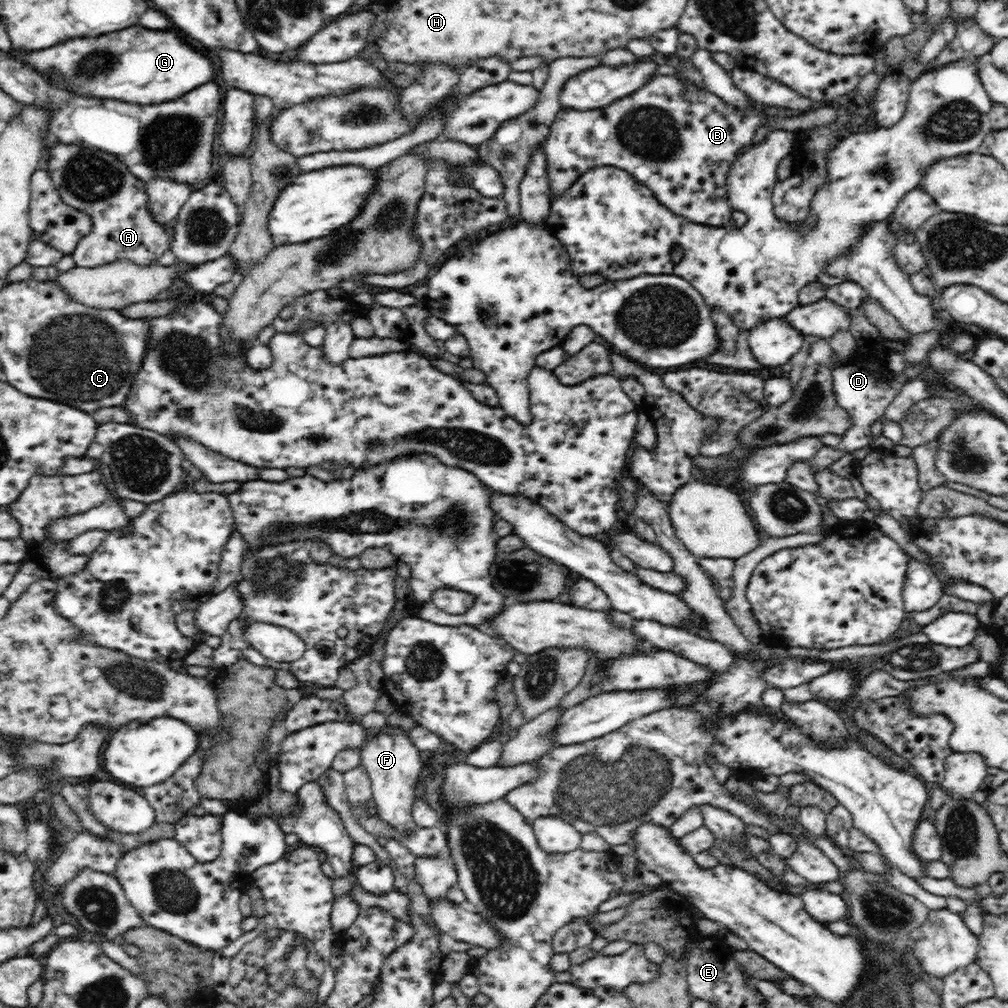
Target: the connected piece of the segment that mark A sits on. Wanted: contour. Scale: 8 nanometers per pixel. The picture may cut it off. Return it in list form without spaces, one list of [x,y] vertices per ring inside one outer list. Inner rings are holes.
[[[55,141],[45,170],[59,197],[92,219],[92,230],[79,238],[71,252],[76,267],[94,268],[120,260],[154,266],[171,248],[171,227],[158,225],[148,210],[146,182],[135,178],[116,155]]]

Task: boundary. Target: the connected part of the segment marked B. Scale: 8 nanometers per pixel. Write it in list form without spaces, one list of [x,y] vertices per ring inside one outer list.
[[[654,76],[648,85],[642,89],[632,92],[630,96],[620,98],[616,102],[612,102],[610,106],[594,110],[574,110],[560,108],[554,116],[554,122],[550,126],[550,132],[545,140],[544,155],[546,155],[546,163],[548,163],[548,185],[550,185],[550,202],[552,202],[559,194],[562,194],[567,188],[572,186],[572,183],[584,172],[592,167],[599,166],[615,166],[616,168],[629,172],[639,183],[644,183],[646,187],[652,190],[656,195],[656,199],[664,206],[668,207],[672,213],[684,216],[690,221],[700,223],[706,226],[727,227],[731,223],[731,215],[733,213],[732,205],[728,201],[728,187],[726,187],[726,176],[730,166],[734,164],[739,157],[740,148],[748,146],[754,138],[756,129],[765,124],[766,118],[769,115],[760,113],[754,110],[740,110],[737,106],[726,104],[722,98],[716,96],[711,91],[698,89],[691,82],[685,85],[682,84],[676,77],[672,76]]]

